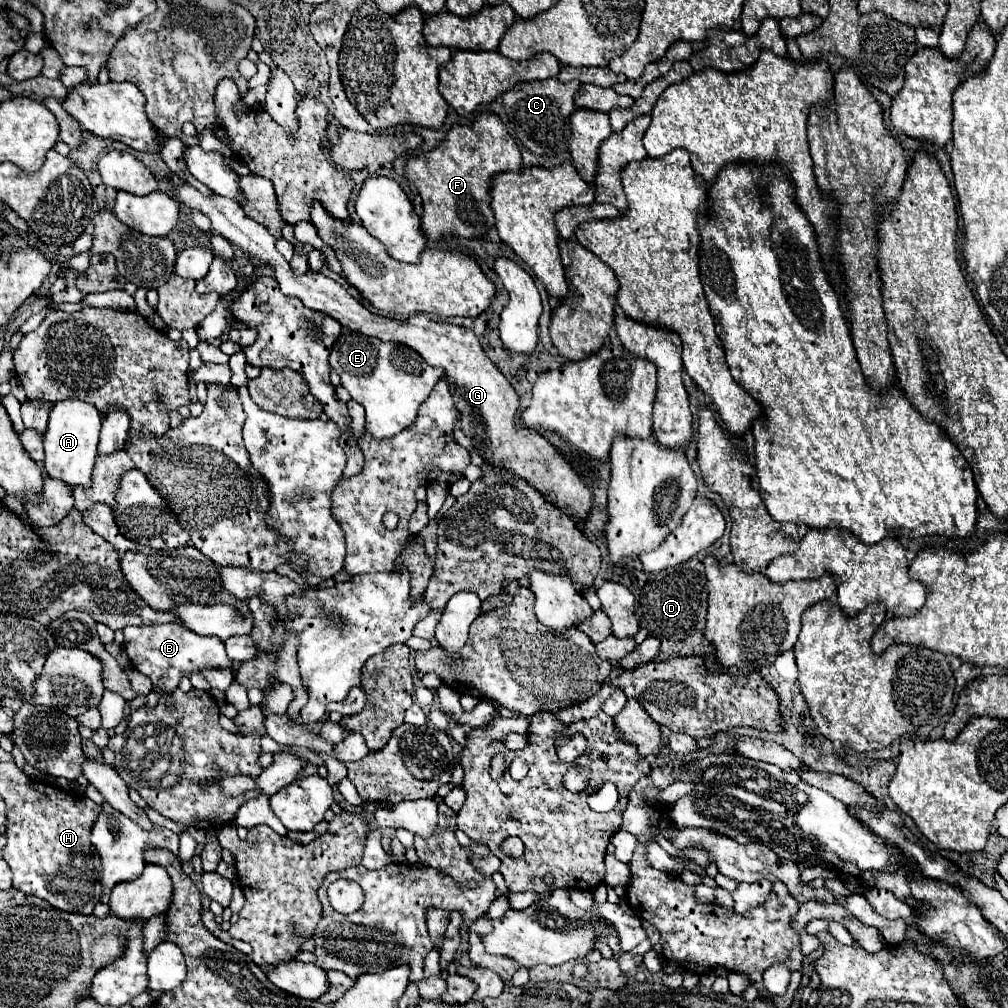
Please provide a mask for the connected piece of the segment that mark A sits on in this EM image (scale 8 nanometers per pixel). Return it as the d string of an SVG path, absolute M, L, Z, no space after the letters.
M61 400L51 408L49 424L43 436L43 448L45 448L45 472L65 482L67 486L91 486L93 476L93 464L97 458L97 442L99 442L99 428L101 428L101 414L95 410L95 406L89 406L87 402L79 400Z

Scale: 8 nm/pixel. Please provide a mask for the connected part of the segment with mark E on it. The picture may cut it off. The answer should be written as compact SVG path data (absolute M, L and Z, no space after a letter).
M345 330L331 348L331 368L339 372L341 386L355 402L365 408L365 432L373 438L389 438L411 426L419 406L427 400L433 386L443 378L443 370L431 368L415 350L391 342L379 342Z

